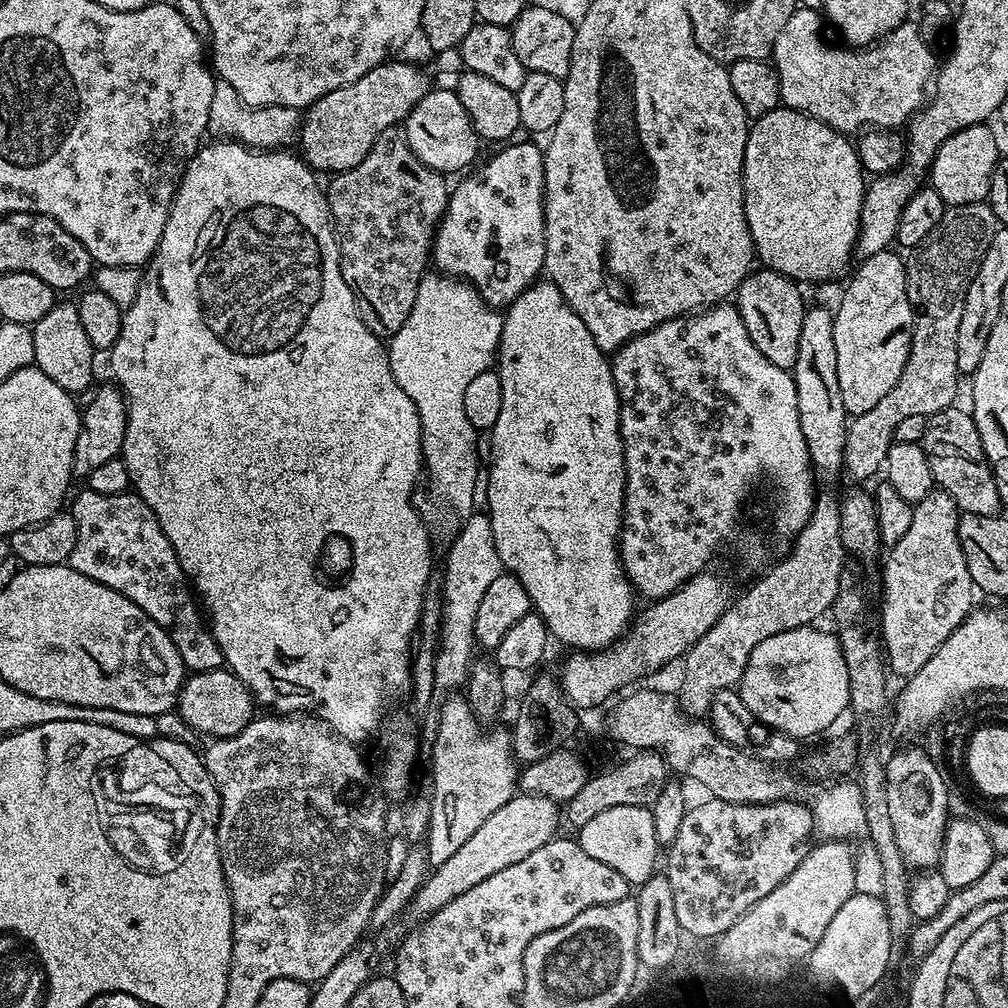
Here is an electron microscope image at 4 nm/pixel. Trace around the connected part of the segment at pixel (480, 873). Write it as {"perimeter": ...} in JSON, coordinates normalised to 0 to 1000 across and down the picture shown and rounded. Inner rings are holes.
{"perimeter":[[[509,790],[498,804],[490,804],[490,808],[486,808],[486,812],[470,823],[462,836],[455,843],[450,843],[450,848],[443,855],[432,858],[431,864],[405,897],[404,908],[409,908],[413,915],[431,908],[454,887],[462,887],[462,883],[474,879],[474,875],[482,875],[486,867],[494,867],[494,863],[502,863],[502,859],[510,859],[510,855],[518,855],[522,847],[530,847],[530,843],[542,839],[542,835],[553,828],[552,820],[555,822],[557,817],[558,806],[553,795],[541,790]]]}

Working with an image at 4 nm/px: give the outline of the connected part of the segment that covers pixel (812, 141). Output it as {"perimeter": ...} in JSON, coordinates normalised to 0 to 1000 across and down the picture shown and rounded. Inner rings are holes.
{"perimeter":[[[775,105],[764,109],[758,115],[749,116],[748,122],[743,126],[740,153],[738,154],[738,203],[740,204],[740,220],[744,224],[744,232],[750,245],[753,261],[758,261],[755,263],[761,269],[782,274],[785,278],[791,280],[799,280],[798,278],[825,278],[828,274],[835,273],[837,269],[840,271],[847,258],[858,186],[859,172],[857,166],[853,164],[848,142],[838,132],[827,130],[826,127],[819,125],[812,117],[802,115],[800,112],[793,111],[787,107]]]}

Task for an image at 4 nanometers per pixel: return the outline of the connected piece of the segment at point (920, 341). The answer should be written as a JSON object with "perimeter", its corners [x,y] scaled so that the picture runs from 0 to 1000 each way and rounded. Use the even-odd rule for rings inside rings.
{"perimeter":[[[979,200],[938,205],[935,220],[919,232],[910,246],[904,247],[897,267],[899,288],[908,316],[899,363],[887,387],[877,392],[859,411],[844,414],[839,427],[836,467],[845,476],[861,476],[877,462],[877,455],[889,436],[891,419],[904,413],[926,413],[949,400],[948,384],[954,377],[948,358],[950,318],[954,316],[954,300],[958,288],[974,264],[974,252],[982,244],[990,223]]]}

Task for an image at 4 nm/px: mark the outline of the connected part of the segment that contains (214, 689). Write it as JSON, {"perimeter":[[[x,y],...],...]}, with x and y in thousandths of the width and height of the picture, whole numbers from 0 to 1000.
{"perimeter":[[[225,662],[208,665],[207,667],[191,667],[184,674],[183,680],[179,682],[177,707],[185,719],[190,721],[192,725],[202,732],[217,732],[236,728],[251,714],[255,706],[256,699],[250,693],[249,685],[231,667],[227,667]]]}

